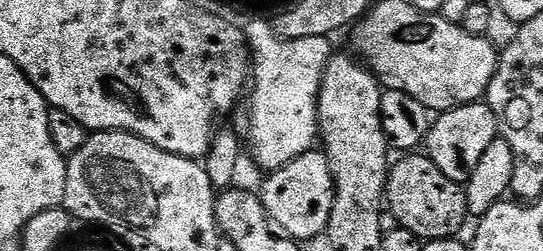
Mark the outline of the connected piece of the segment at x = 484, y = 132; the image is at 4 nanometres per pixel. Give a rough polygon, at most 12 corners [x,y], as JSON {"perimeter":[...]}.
{"perimeter":[[488,102],[432,120],[429,160],[451,181],[469,182],[498,138]]}

